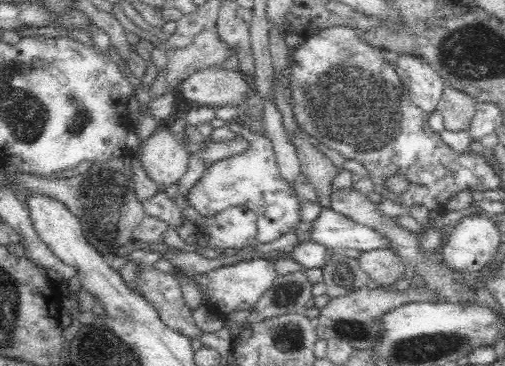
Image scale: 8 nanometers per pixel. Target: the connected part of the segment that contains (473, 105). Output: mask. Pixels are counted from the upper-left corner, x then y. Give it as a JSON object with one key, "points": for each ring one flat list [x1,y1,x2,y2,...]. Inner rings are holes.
{"points":[[446,85,437,112,443,116,445,130,453,133,468,132,477,112,477,102,470,95]]}

